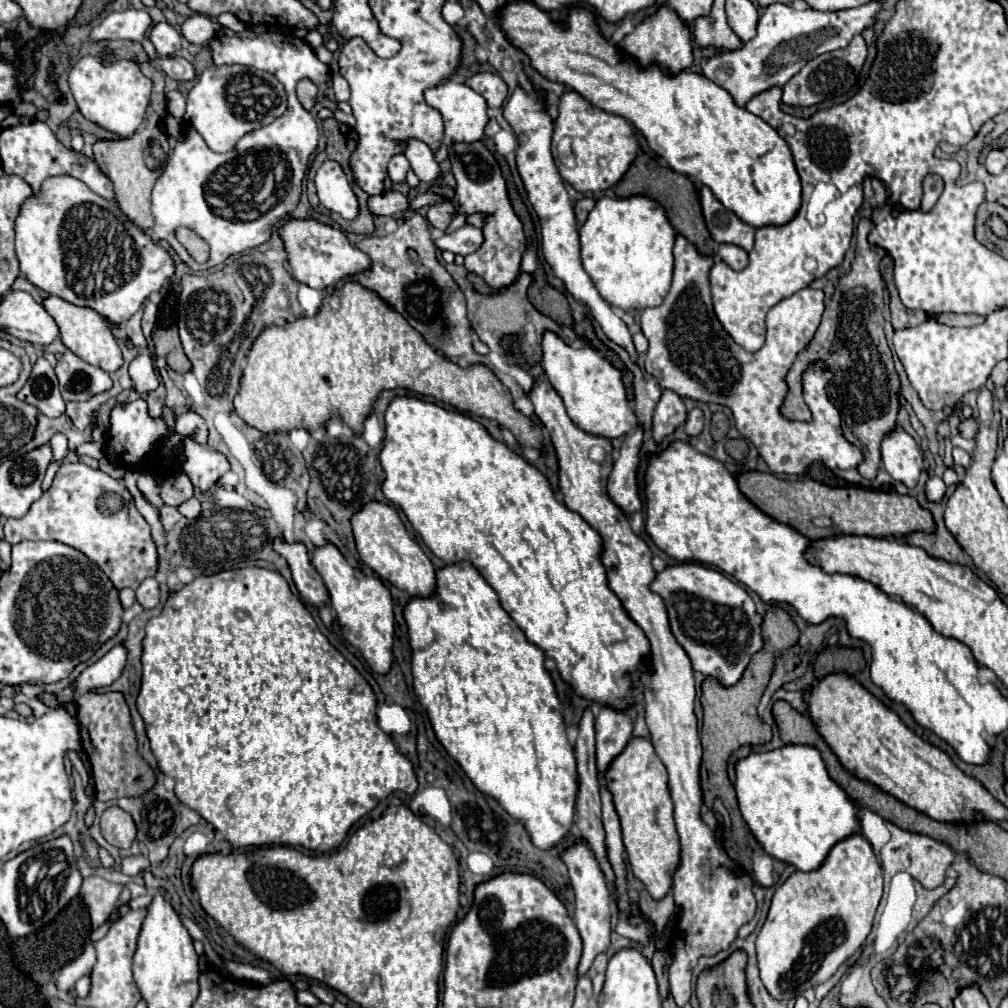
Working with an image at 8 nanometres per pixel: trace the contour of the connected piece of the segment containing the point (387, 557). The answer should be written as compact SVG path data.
M371 500L353 516L353 538L357 544L359 558L375 572L381 580L391 582L393 586L407 590L411 596L431 596L435 590L435 568L425 556L421 546L409 538L397 510L389 504Z

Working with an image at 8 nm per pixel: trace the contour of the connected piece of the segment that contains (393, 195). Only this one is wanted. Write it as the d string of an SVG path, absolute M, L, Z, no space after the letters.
M383 192L369 198L369 210L377 216L401 216L409 206L409 198L401 192Z

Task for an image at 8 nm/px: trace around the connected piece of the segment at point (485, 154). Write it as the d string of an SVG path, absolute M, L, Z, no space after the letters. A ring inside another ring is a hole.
M479 140L479 142L469 142L469 144L459 144L453 142L449 146L449 162L451 162L451 172L457 180L455 186L455 206L457 212L471 214L471 212L487 212L491 214L491 220L483 224L483 236L485 242L479 248L479 252L467 254L465 256L465 268L477 276L481 276L489 286L493 288L505 288L515 282L519 276L519 266L521 266L521 256L525 252L525 232L523 224L513 212L513 206L507 196L507 186L501 176L501 168L489 148Z

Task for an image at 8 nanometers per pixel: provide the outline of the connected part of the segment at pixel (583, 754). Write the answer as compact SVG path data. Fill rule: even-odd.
M585 708L583 718L579 722L579 736L575 742L575 758L577 758L577 772L579 772L579 792L577 792L577 826L581 830L581 836L589 842L589 846L593 848L601 870L605 872L605 878L609 882L609 886L613 886L613 870L607 862L607 852L605 852L605 832L601 826L601 798L599 798L599 772L597 772L597 760L595 760L595 716L591 712L591 708Z

